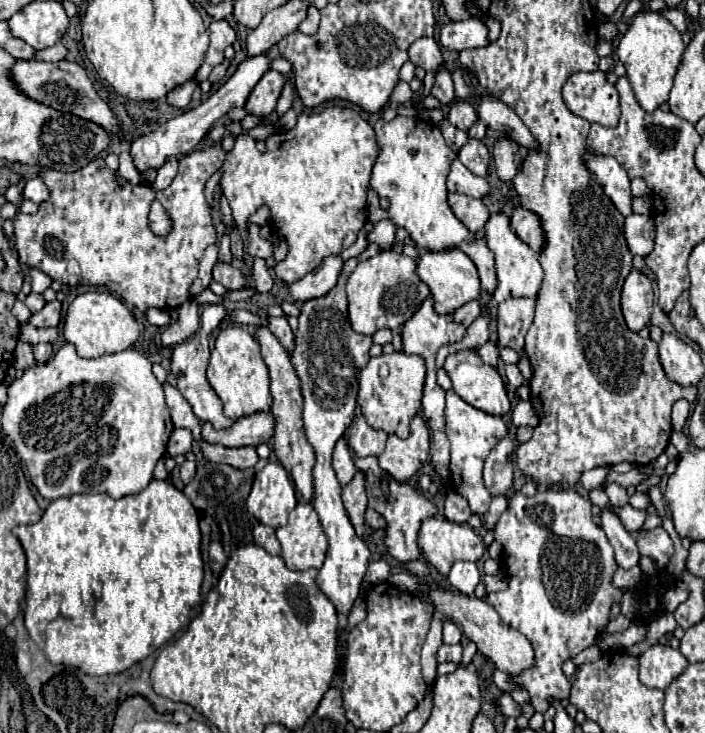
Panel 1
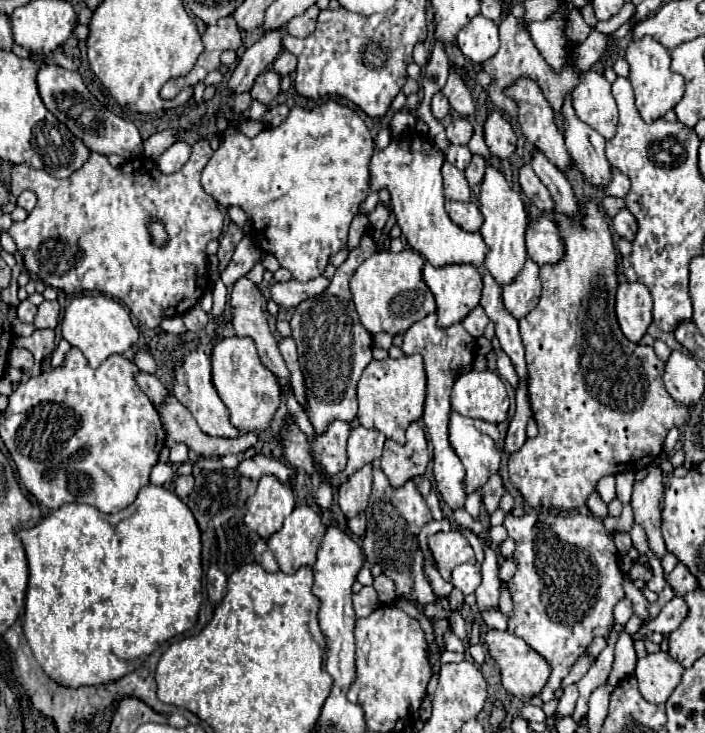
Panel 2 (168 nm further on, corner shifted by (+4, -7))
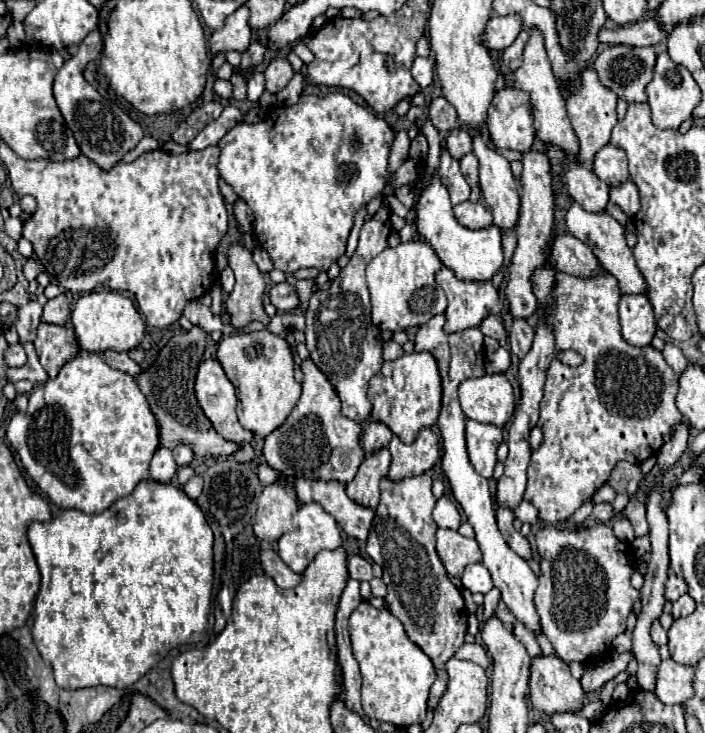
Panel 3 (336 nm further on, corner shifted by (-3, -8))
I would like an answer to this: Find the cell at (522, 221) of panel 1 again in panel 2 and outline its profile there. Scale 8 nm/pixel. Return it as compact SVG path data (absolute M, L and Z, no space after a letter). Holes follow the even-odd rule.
M543 215L527 219L525 245L527 245L527 255L537 265L557 263L563 255L563 243L559 237L559 229L551 219Z

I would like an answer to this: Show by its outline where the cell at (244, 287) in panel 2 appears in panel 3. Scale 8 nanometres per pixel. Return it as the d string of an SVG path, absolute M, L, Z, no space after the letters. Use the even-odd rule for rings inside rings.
M230 244L228 266L234 270L236 276L234 290L224 300L224 308L230 316L230 324L234 328L242 328L254 320L268 322L270 318L264 314L264 306L262 306L262 294L266 282L262 272L252 260L252 254L242 244Z

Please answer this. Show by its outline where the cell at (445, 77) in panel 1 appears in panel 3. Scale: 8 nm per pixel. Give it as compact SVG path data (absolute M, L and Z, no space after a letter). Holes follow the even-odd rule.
M440 96L440 98L434 98L428 110L430 110L430 112L428 112L428 118L430 118L430 122L432 122L438 130L448 132L448 130L452 130L452 128L456 126L456 122L458 122L458 116L456 116L454 106L452 106L446 98L442 98L442 96Z

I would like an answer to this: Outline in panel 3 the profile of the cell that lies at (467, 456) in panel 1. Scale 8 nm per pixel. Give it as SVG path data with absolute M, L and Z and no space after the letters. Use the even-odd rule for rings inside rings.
M466 420L466 442L474 470L480 476L490 478L496 464L496 448L502 442L502 430L492 424Z

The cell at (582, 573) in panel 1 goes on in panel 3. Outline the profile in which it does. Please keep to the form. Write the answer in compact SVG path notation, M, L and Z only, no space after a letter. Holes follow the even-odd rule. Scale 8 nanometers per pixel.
M600 522L600 524L592 526L592 528L560 528L560 530L558 530L558 528L554 528L554 526L546 526L546 528L542 528L542 530L536 532L536 548L538 548L538 554L540 554L540 558L542 558L542 560L540 560L542 576L538 578L540 584L538 584L538 590L536 590L536 596L534 596L534 604L536 604L536 610L538 610L538 614L540 614L540 622L542 622L544 634L546 634L548 640L554 644L556 654L558 654L564 662L572 662L572 660L582 662L582 664L600 662L600 660L606 656L606 652L608 652L608 654L612 652L612 640L614 640L620 632L626 630L626 618L628 618L628 614L630 614L630 610L632 610L632 604L640 598L640 592L638 592L636 588L632 588L632 584L630 584L630 578L632 578L632 574L634 574L634 556L632 556L630 546L614 536L610 524L602 524L602 522Z

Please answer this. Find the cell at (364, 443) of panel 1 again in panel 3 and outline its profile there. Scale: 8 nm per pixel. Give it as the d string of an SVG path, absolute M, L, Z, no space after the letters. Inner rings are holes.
M370 420L362 434L362 448L366 454L372 454L374 450L386 446L390 440L392 440L392 430L386 424Z

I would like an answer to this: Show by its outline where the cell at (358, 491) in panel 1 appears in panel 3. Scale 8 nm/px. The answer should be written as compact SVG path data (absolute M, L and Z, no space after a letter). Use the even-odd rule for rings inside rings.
M380 448L374 454L366 456L352 482L346 484L346 492L352 500L362 506L376 508L380 502L380 480L387 476L391 464L388 448Z

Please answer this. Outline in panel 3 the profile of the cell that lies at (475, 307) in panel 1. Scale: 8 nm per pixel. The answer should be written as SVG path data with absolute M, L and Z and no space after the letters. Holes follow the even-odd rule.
M488 316L482 320L480 324L480 330L484 336L490 336L490 338L496 338L500 344L506 344L506 328L502 324L502 320L498 316Z

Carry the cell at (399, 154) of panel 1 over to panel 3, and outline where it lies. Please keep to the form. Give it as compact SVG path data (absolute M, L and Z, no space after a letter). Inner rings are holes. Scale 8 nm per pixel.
M436 176L432 184L426 186L424 194L418 202L418 216L416 226L420 236L434 248L442 264L450 270L454 270L454 276L460 280L470 282L486 282L492 280L492 276L502 268L504 264L504 248L502 248L502 230L494 224L480 230L464 228L456 222L448 190L442 186L440 178Z

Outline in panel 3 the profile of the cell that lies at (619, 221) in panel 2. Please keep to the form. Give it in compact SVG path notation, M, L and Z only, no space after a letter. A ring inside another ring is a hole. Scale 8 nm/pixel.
M628 176L622 184L610 186L610 200L618 204L626 216L634 216L640 208L640 198L638 198L638 188L634 180Z

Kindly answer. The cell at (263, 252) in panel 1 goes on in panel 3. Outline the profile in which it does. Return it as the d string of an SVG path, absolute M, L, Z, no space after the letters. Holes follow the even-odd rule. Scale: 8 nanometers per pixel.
M224 268L220 272L220 286L222 286L222 292L224 294L230 294L232 288L234 288L234 272L230 268Z

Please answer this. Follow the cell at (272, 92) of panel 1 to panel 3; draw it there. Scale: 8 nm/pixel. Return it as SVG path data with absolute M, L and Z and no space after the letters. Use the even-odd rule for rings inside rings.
M274 58L264 70L264 74L266 74L266 90L276 94L292 80L294 70L286 58Z

